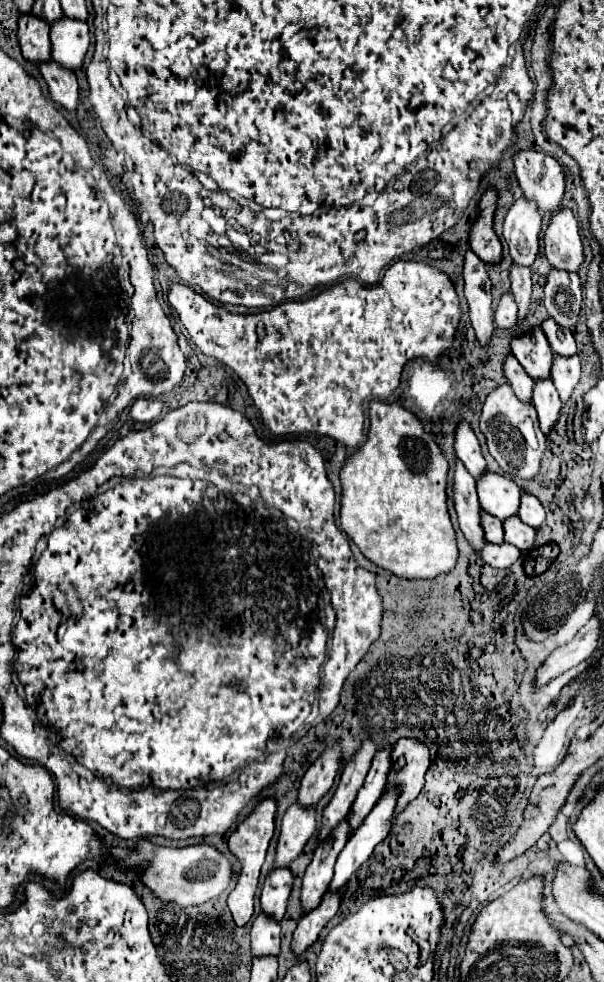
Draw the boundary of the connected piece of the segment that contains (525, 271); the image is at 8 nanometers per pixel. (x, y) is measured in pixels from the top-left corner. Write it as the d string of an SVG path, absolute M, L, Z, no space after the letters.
M511 268L511 294L517 302L519 308L519 322L523 322L529 314L529 306L531 306L531 272L529 268Z

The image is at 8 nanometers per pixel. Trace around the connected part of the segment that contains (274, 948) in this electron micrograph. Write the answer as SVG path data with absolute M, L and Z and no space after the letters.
M259 914L251 928L251 952L253 956L277 956L279 954L279 924Z

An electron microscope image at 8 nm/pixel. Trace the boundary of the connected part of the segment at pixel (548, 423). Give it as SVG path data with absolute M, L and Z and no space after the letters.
M543 380L543 384L535 384L533 406L539 414L539 424L543 434L549 436L555 430L555 424L559 422L561 416L561 400L551 380Z

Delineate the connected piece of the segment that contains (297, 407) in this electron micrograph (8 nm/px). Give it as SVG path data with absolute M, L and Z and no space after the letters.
M397 260L377 284L367 286L355 278L347 278L319 292L315 298L283 302L255 314L229 314L185 284L171 286L169 304L177 310L191 342L205 356L229 366L243 380L271 434L317 432L331 436L347 448L359 448L363 442L363 402L387 400L399 388L401 372L409 360L427 358L431 364L439 364L439 358L453 346L461 320L459 298L449 276L413 260Z

